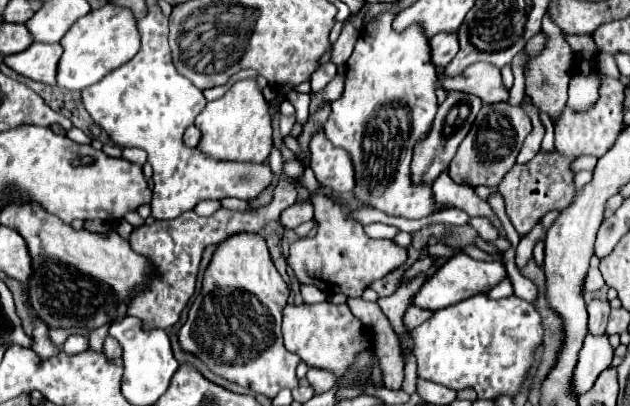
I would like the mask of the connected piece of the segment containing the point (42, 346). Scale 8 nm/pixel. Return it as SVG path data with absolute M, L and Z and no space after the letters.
M33 318L34 330L32 337L34 343L32 349L42 358L50 358L57 355L60 349L50 342L48 338L48 327L39 318Z

